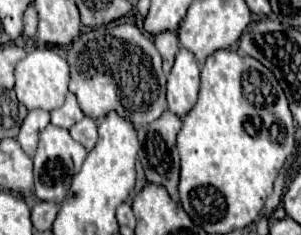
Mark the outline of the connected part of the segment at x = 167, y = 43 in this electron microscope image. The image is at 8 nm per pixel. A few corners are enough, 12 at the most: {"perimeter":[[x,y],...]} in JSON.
{"perimeter":[[161,32],[153,38],[163,56],[163,72],[169,74],[179,38],[175,32]]}

